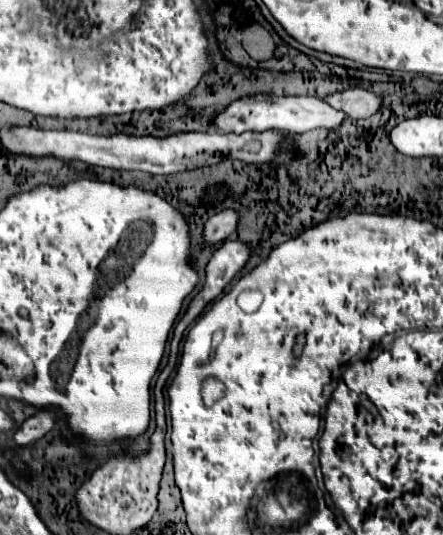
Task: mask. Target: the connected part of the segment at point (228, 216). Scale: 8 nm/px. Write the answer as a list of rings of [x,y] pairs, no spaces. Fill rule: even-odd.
[[[225,209],[217,215],[213,215],[211,219],[207,219],[205,223],[205,239],[207,243],[221,243],[225,241],[235,229],[237,229],[237,223],[239,223],[239,213],[235,209]]]

